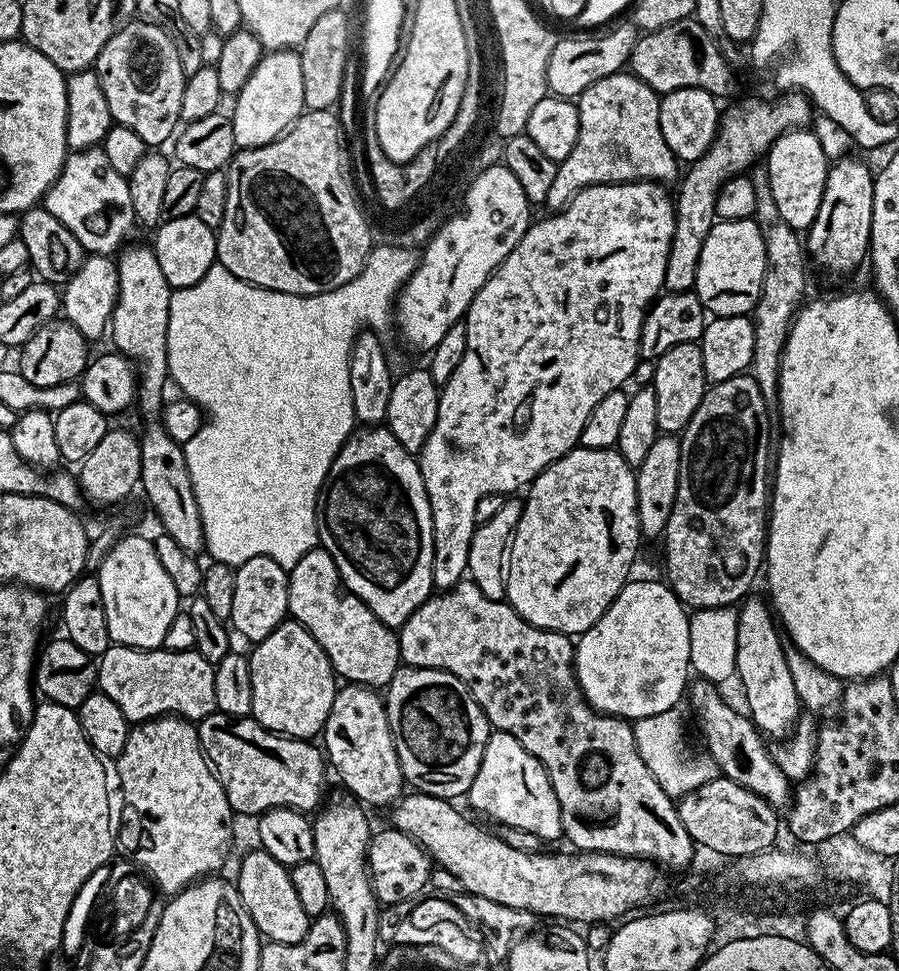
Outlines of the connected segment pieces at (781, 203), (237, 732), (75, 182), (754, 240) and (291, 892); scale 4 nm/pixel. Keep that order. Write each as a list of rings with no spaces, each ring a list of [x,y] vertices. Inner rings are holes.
[[[804,126],[781,131],[766,153],[766,167],[770,178],[770,194],[774,194],[774,203],[778,205],[782,218],[786,218],[786,222],[790,222],[794,229],[811,228],[818,214],[818,206],[822,206],[822,194],[826,190],[830,167],[830,159],[823,152],[822,143],[814,132]]]
[[[223,714],[199,721],[198,731],[200,746],[220,780],[233,813],[260,816],[272,808],[295,808],[312,814],[321,807],[325,799],[326,756],[317,745],[317,749],[312,745],[315,743],[268,732],[251,718],[229,718]]]
[[[97,146],[87,150],[76,150],[65,159],[64,169],[60,171],[60,176],[48,188],[48,193],[44,196],[42,206],[78,238],[78,242],[85,250],[85,253],[98,256],[112,256],[119,253],[125,247],[128,235],[132,232],[132,227],[137,227],[138,221],[134,214],[134,206],[130,202],[130,186],[128,178],[118,174],[114,166],[110,166],[110,161],[106,158],[103,147]]]
[[[755,219],[720,220],[702,242],[695,294],[713,317],[748,316],[756,307],[766,270],[766,246]]]
[[[262,850],[247,852],[240,862],[240,873],[234,881],[240,891],[242,902],[251,914],[256,929],[265,941],[273,944],[293,944],[306,938],[310,927],[310,918],[302,906],[302,898],[298,898],[298,890],[294,890],[294,882],[289,869],[282,862],[270,858]]]

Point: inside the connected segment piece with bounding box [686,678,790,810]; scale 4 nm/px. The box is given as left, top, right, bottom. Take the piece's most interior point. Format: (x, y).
(736, 745)

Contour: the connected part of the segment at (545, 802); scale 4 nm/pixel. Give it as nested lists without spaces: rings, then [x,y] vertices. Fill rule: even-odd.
[[[496,730],[489,735],[482,754],[482,766],[478,766],[478,774],[467,792],[466,800],[482,815],[496,820],[497,825],[528,830],[545,842],[561,839],[560,807],[550,778],[538,758],[530,755],[508,732]]]

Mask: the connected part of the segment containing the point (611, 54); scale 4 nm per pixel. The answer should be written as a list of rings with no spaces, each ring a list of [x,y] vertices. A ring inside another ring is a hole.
[[[617,23],[613,32],[605,36],[584,34],[581,40],[557,39],[548,63],[548,91],[551,95],[565,98],[579,98],[598,78],[621,71],[629,63],[638,39],[638,32],[631,23]]]

